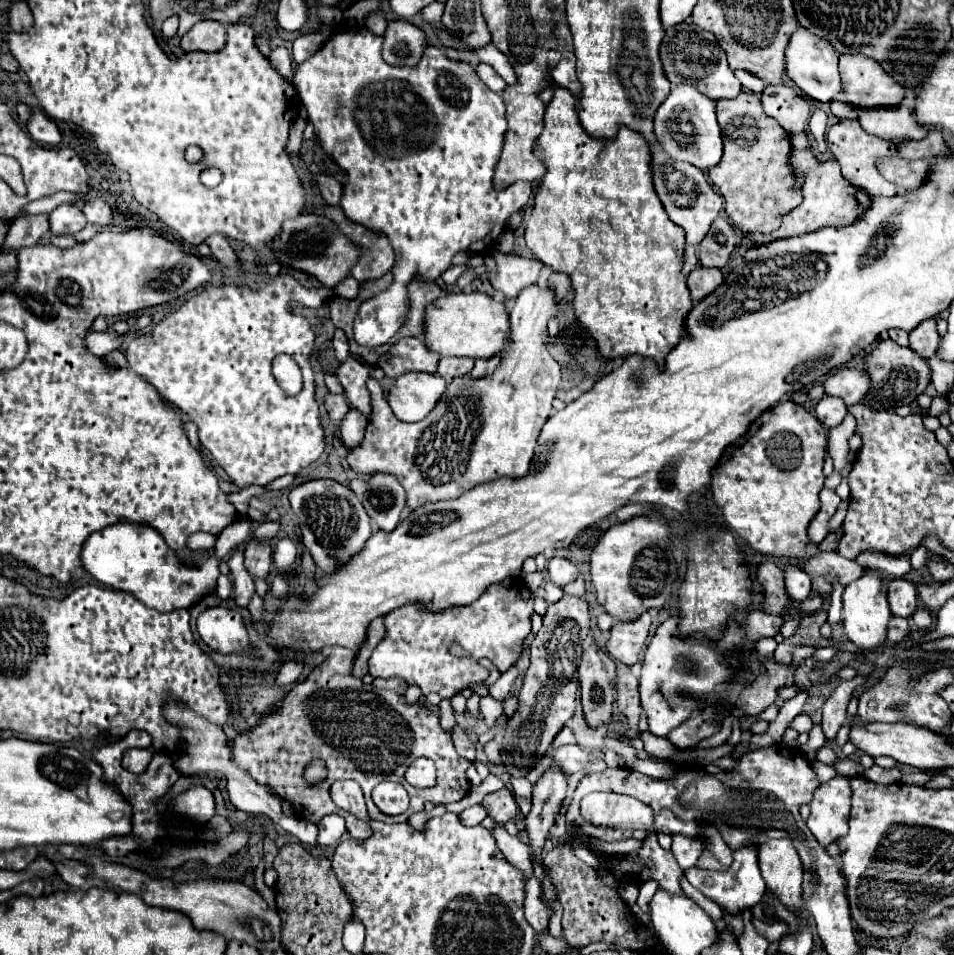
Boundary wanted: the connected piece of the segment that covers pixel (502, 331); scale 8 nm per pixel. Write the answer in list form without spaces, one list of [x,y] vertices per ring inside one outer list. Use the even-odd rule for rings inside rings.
[[[446,293],[428,305],[424,315],[424,343],[438,355],[490,359],[506,347],[508,313],[502,301],[494,301],[484,293]]]

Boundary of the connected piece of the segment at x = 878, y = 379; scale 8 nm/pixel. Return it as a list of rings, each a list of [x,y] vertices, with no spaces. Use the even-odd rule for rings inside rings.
[[[892,339],[880,341],[866,357],[862,369],[870,377],[870,389],[864,399],[864,405],[872,409],[890,409],[890,407],[902,407],[916,401],[920,393],[926,391],[930,383],[930,369],[924,359],[920,359],[910,347],[900,347]]]

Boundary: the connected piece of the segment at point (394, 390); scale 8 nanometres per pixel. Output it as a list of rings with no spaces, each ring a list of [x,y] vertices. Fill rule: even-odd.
[[[404,373],[394,381],[386,399],[396,419],[414,423],[434,409],[444,391],[446,381],[440,375]]]

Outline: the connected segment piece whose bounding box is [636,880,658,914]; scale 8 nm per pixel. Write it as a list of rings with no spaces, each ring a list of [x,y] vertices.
[[[649,880],[639,886],[639,896],[636,903],[644,912],[648,914],[650,913],[650,899],[653,897],[657,888],[658,883],[654,880]]]

